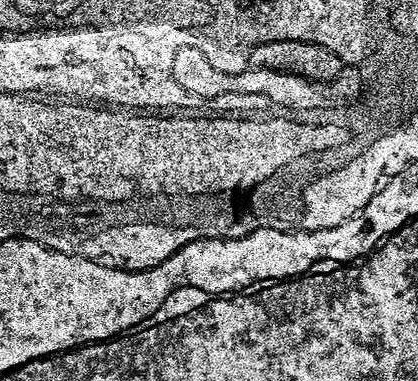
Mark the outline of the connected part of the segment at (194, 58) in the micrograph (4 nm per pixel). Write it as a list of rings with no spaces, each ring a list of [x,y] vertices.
[[[193,51],[182,52],[178,57],[177,67],[175,69],[178,83],[185,89],[197,92],[202,96],[216,96],[222,92],[254,92],[254,94],[270,94],[274,100],[288,104],[290,108],[298,110],[314,110],[314,108],[324,108],[324,106],[334,106],[334,104],[344,104],[358,95],[358,80],[356,78],[342,78],[336,88],[332,86],[314,86],[310,81],[302,77],[288,73],[280,73],[266,69],[250,69],[246,72],[239,72],[235,77],[228,75],[219,75],[211,68],[202,68],[202,57],[199,53]]]

